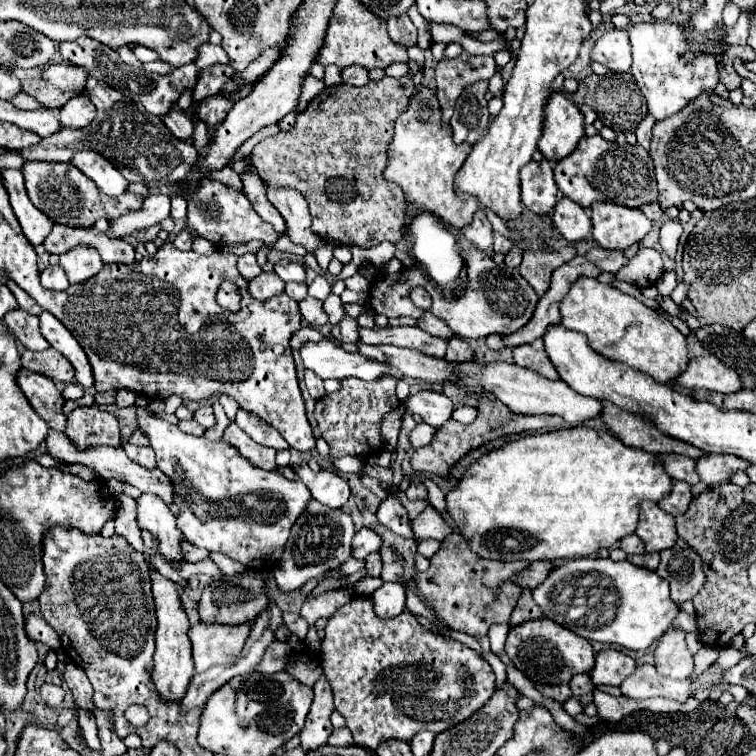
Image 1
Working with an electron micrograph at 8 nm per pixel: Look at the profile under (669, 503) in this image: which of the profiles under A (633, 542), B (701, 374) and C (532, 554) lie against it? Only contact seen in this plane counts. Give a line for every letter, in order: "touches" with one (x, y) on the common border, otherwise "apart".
A: apart
B: apart
C: touches (669, 492)

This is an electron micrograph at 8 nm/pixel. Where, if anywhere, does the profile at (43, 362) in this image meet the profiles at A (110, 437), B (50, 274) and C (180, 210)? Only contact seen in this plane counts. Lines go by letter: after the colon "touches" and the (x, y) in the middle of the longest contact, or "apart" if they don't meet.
A: apart
B: apart
C: apart

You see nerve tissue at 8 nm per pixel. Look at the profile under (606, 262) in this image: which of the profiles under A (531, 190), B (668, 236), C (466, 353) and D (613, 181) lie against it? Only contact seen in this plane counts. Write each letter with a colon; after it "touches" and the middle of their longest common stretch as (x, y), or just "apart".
A: apart
B: apart
C: apart
D: apart

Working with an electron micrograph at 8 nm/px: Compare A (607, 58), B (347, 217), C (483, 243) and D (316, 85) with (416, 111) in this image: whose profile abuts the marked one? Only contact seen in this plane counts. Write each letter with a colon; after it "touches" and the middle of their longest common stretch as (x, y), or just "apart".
A: apart
B: touches (387, 150)
C: touches (471, 220)
D: apart

